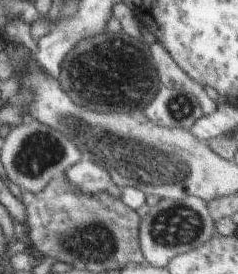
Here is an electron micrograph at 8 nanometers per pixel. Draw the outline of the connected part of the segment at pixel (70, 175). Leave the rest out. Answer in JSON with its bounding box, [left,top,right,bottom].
[63,159,112,195]

